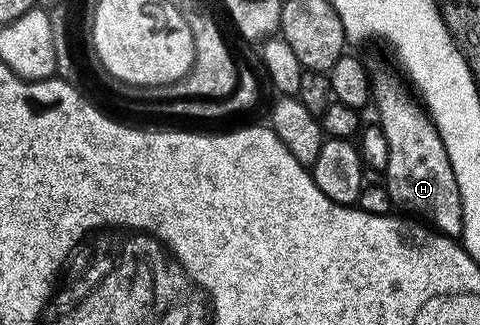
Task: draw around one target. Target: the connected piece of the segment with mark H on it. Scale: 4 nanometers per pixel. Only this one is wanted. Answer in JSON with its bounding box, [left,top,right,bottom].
[375,81,463,239]

